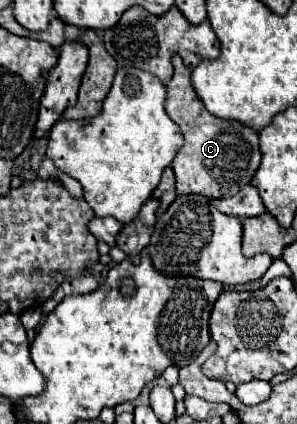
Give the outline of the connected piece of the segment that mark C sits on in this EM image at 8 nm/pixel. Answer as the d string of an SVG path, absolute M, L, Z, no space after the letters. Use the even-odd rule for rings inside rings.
M173 54L173 66L175 74L167 84L165 112L181 128L185 138L185 144L171 164L177 178L177 194L201 194L209 200L229 198L237 194L241 186L247 186L257 172L261 162L259 136L253 128L247 128L239 122L211 116L199 102L191 86L191 70L181 62L179 54Z

